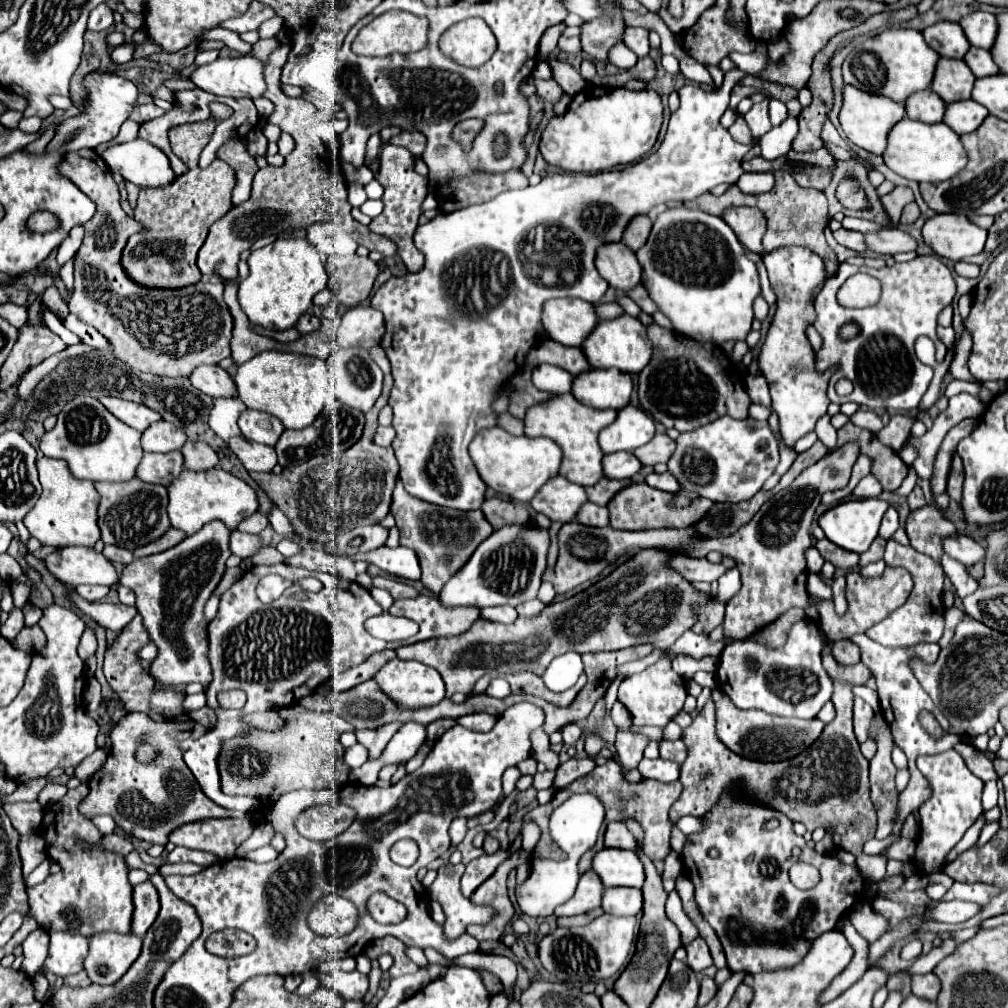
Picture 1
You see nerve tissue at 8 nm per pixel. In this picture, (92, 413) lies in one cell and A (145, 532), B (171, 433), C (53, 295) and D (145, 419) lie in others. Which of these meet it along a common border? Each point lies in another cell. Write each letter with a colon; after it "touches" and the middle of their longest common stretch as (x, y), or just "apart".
A: touches (115, 481)
B: touches (140, 442)
C: apart
D: touches (116, 416)

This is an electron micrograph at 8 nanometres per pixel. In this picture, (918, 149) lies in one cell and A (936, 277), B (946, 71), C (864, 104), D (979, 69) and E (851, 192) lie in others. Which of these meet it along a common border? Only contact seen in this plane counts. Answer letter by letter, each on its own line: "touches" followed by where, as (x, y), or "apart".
A: apart
B: apart
C: touches (888, 133)
D: apart
E: apart

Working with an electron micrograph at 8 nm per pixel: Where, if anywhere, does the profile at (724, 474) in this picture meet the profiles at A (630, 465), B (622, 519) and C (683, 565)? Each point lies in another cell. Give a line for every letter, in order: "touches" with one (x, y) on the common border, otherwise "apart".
A: apart
B: touches (707, 498)
C: apart

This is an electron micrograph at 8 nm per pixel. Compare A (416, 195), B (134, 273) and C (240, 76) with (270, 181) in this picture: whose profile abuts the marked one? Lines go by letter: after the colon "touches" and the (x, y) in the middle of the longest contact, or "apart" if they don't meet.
A: touches (383, 236)
B: touches (205, 240)
C: touches (264, 80)

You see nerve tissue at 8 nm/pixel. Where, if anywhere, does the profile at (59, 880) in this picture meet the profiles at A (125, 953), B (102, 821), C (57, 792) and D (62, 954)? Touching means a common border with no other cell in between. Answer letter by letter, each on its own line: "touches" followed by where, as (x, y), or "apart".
A: touches (108, 931)
B: touches (96, 826)
C: touches (57, 800)
D: touches (69, 932)

